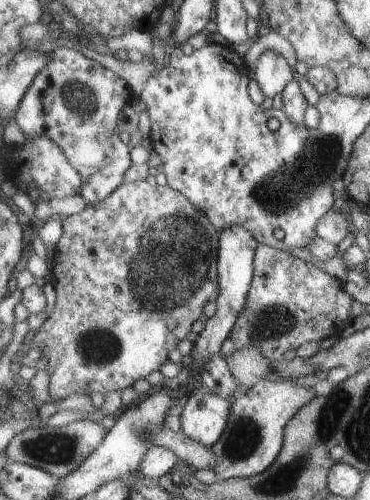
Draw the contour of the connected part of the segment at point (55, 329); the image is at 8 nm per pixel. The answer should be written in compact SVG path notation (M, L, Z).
M139 181L135 184L123 183L114 193L110 193L107 200L101 202L90 202L81 214L69 215L64 218L65 236L59 242L56 256L52 258L52 272L54 286L57 290L57 303L53 314L45 321L37 331L34 341L35 345L41 348L48 358L49 374L52 376L52 396L53 400L63 400L75 394L95 394L99 392L103 395L118 390L124 391L135 386L141 378L149 378L151 372L161 370L163 364L169 362L169 354L173 348L179 348L179 344L190 338L191 330L195 322L199 322L205 314L205 306L209 302L218 300L221 294L220 286L220 250L221 235L220 229L213 224L208 213L195 205L184 192L167 185L153 185L151 182Z

